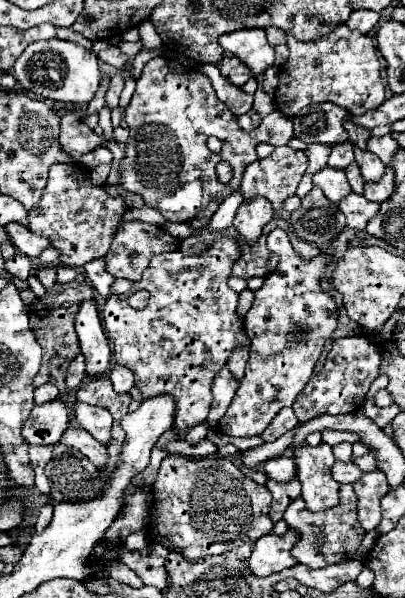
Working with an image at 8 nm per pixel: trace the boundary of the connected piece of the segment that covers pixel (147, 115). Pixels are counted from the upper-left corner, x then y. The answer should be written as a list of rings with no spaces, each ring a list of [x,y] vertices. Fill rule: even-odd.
[[[154,57],[144,65],[124,119],[130,129],[130,139],[124,149],[126,157],[120,183],[124,189],[140,193],[148,207],[160,209],[166,217],[174,217],[176,223],[194,219],[210,201],[222,201],[234,193],[242,171],[258,159],[254,151],[258,143],[286,145],[292,139],[292,121],[280,111],[264,117],[256,131],[242,131],[236,115],[216,97],[206,75],[166,57]],[[210,135],[222,141],[222,153],[208,151],[206,139]],[[220,161],[230,163],[234,171],[232,181],[226,185],[216,177],[216,165]]]

